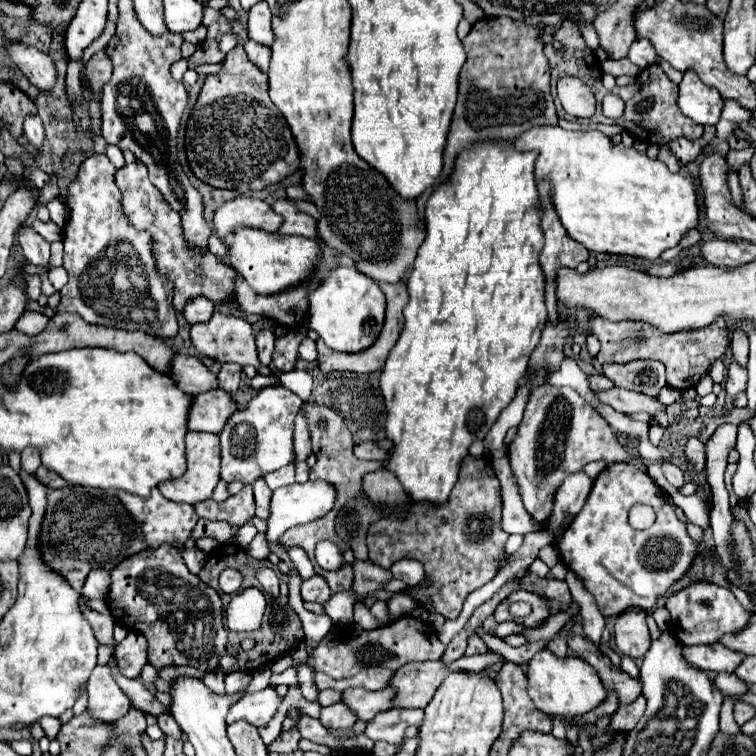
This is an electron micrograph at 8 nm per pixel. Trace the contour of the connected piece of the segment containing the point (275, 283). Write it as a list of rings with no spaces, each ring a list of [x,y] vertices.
[[[238,226],[224,238],[224,244],[228,246],[228,256],[224,256],[222,262],[240,272],[240,276],[260,294],[276,294],[308,278],[316,268],[316,256],[320,256],[320,248],[316,248],[314,240],[272,234],[250,226]]]

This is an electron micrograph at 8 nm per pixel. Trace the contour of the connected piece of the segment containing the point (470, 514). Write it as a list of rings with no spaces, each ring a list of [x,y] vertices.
[[[468,454],[460,464],[456,488],[452,488],[450,498],[444,506],[420,502],[410,510],[408,520],[392,522],[392,518],[388,516],[388,518],[380,518],[378,522],[374,522],[368,528],[366,544],[370,550],[370,562],[380,564],[382,568],[390,568],[396,560],[402,560],[402,558],[414,558],[414,560],[422,562],[426,576],[430,578],[430,584],[409,588],[410,596],[418,604],[430,602],[436,612],[440,612],[444,618],[454,620],[462,610],[464,598],[470,592],[474,592],[476,588],[490,582],[496,576],[496,572],[502,568],[502,564],[496,562],[496,556],[502,552],[502,548],[508,540],[508,534],[500,530],[502,500],[498,496],[498,490],[500,490],[500,482],[492,470],[492,464],[486,458],[474,458]]]

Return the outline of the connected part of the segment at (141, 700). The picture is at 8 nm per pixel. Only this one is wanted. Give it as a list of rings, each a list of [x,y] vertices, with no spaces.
[[[118,668],[112,670],[112,676],[114,676],[114,680],[120,684],[120,688],[126,692],[126,696],[132,700],[132,704],[134,704],[138,710],[148,712],[148,714],[154,714],[154,716],[160,716],[160,712],[162,712],[162,714],[168,714],[168,712],[170,712],[170,706],[160,704],[160,702],[156,700],[156,696],[142,686],[140,678],[138,678],[138,682],[128,680],[126,676],[122,676],[122,672],[118,672]]]

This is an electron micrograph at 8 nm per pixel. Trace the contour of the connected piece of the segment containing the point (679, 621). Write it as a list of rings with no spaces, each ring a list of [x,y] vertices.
[[[708,582],[692,584],[690,588],[666,598],[666,608],[670,610],[672,626],[674,626],[674,628],[670,628],[670,632],[686,646],[714,644],[724,634],[736,634],[736,632],[744,630],[748,626],[750,618],[754,616],[754,612],[746,610],[728,588],[720,588],[720,586],[708,584]]]

